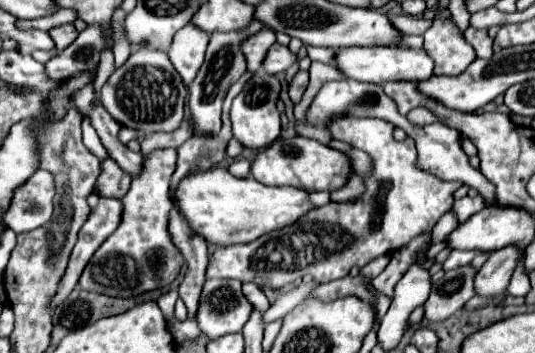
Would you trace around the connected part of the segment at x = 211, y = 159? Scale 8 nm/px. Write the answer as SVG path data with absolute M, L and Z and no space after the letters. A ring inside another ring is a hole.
M248 71L230 87L222 109L222 133L220 135L216 135L216 137L190 137L182 147L178 147L178 167L172 175L172 185L170 185L170 199L172 201L174 201L174 189L178 187L178 181L182 181L182 177L188 177L190 173L194 173L198 169L212 169L214 165L218 165L224 159L226 145L232 137L230 108L234 97L242 91L242 87L246 85L246 81L250 77L252 77L252 73Z

